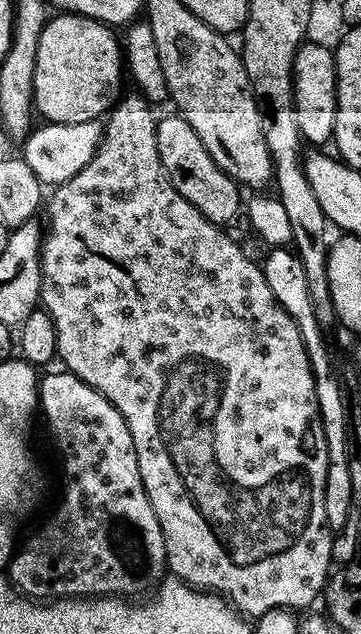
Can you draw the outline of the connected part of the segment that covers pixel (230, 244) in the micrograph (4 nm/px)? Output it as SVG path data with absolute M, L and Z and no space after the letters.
M133 93L129 99L127 97L121 98L107 116L108 127L106 123L106 130L103 132L100 148L94 153L92 160L78 173L74 173L74 177L70 177L70 181L59 184L53 190L56 191L53 195L51 192L47 196L48 223L46 221L43 243L40 244L41 289L39 302L42 304L43 310L47 311L54 321L56 353L58 358L64 362L65 368L71 371L72 374L77 375L82 381L86 381L86 385L90 385L98 393L102 393L102 397L106 397L106 401L110 401L114 405L114 409L118 409L118 413L122 413L122 417L130 429L130 437L134 441L134 453L138 457L138 473L142 473L142 485L146 489L146 497L158 517L158 525L162 525L162 537L166 541L166 557L168 558L167 570L175 578L181 579L184 583L189 583L197 591L219 593L228 600L231 606L236 608L239 614L245 617L258 617L262 613L270 613L270 609L278 609L279 607L287 607L289 609L308 607L315 599L317 602L321 598L328 582L330 568L334 563L331 557L331 543L334 532L326 521L326 501L324 500L328 450L326 449L326 433L322 429L322 417L318 409L316 374L312 372L312 362L308 356L302 333L298 333L298 325L292 320L290 313L286 313L286 309L282 309L282 305L274 297L274 293L270 293L270 285L266 285L263 266L257 260L255 263L254 260L248 259L247 253L224 232L227 230L223 226L214 224L206 217L202 217L202 213L198 213L198 209L194 209L194 205L190 205L190 201L186 201L186 197L182 197L182 193L178 193L178 189L174 189L174 185L160 160L158 145L156 144L156 124L158 119L157 116L152 116L151 110L153 111L153 108L148 100L139 94Z

